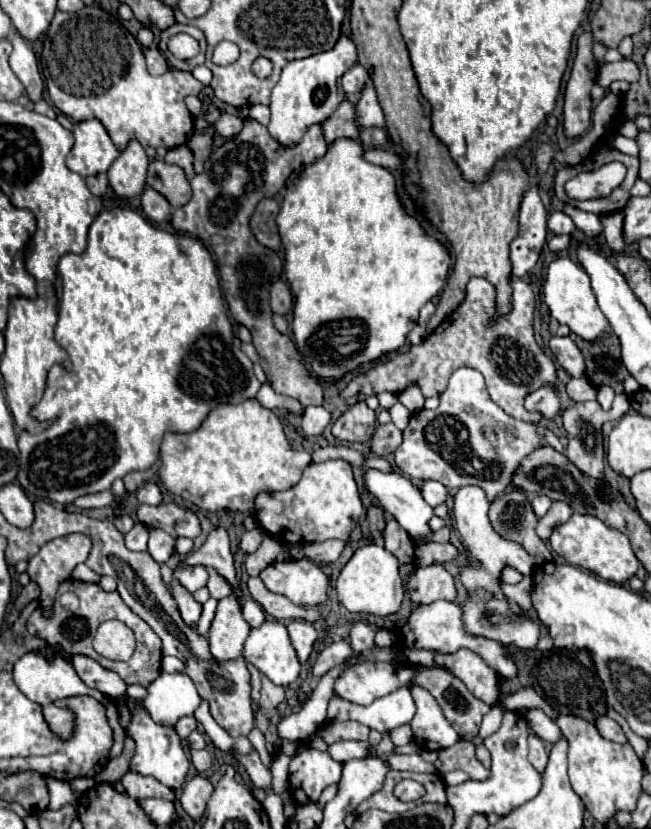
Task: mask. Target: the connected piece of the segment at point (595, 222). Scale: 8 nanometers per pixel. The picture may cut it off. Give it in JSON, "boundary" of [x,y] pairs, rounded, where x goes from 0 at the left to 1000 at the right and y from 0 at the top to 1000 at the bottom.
{"boundary":[[[866,247],[866,257],[879,262],[879,267],[885,269],[888,276],[894,276],[903,286],[916,286],[922,279],[925,279],[925,269],[922,269],[922,262],[912,259],[912,257],[900,257],[888,250],[879,250],[879,247]]]}

